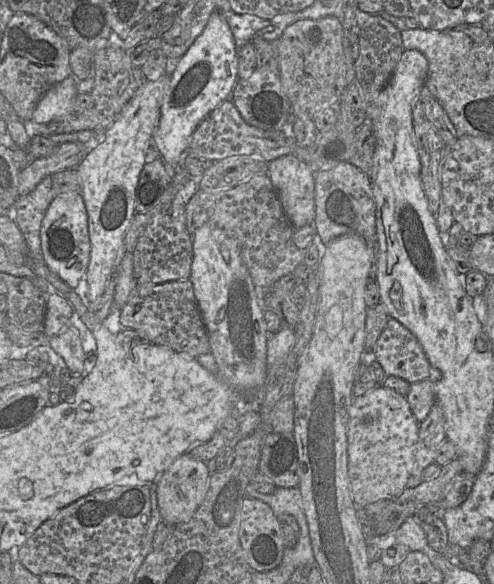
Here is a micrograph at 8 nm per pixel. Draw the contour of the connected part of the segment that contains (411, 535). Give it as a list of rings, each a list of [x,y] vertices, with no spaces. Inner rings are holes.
[[[414,518],[407,519],[399,529],[383,536],[367,537],[366,542],[374,544],[381,550],[380,562],[386,567],[398,567],[399,564],[406,558],[410,552],[419,551],[423,552],[422,549],[428,546],[425,532],[421,525]],[[392,547],[395,549],[396,554],[394,557],[389,556],[388,549]]]

